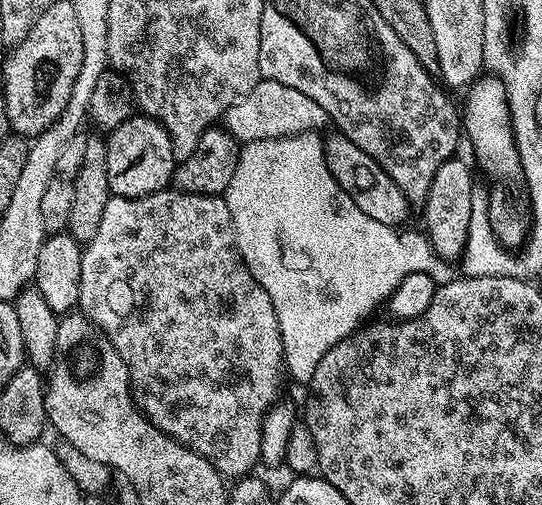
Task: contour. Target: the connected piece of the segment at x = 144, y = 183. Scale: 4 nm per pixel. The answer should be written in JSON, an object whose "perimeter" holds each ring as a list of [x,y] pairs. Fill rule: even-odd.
{"perimeter":[[[136,113],[106,135],[105,168],[109,172],[109,188],[116,198],[140,198],[166,190],[172,185],[177,165],[174,144],[166,128],[146,114]]]}

